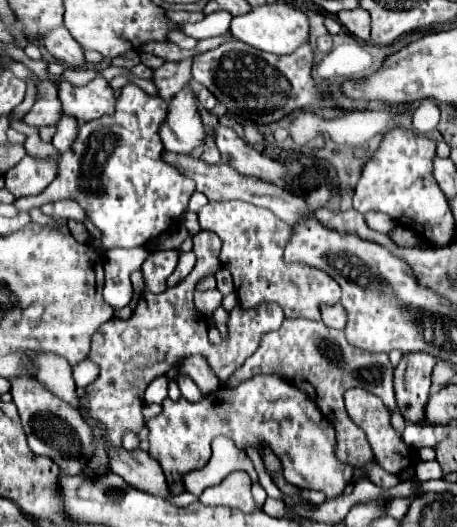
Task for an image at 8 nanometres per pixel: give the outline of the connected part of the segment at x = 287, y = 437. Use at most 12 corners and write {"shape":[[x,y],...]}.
{"shape":[[276,375],[196,403],[166,397],[148,453],[174,495],[212,439],[270,447],[282,475],[338,497],[352,469],[304,391]]}

